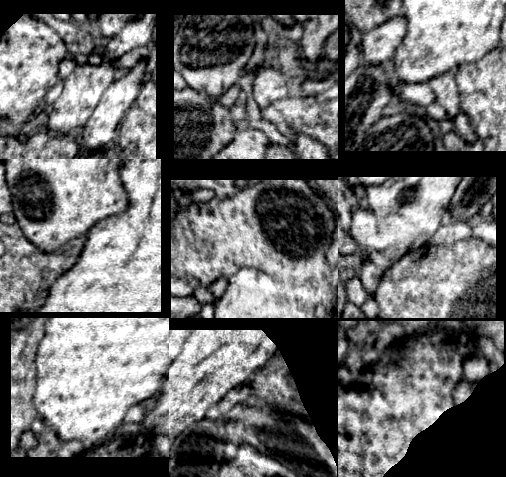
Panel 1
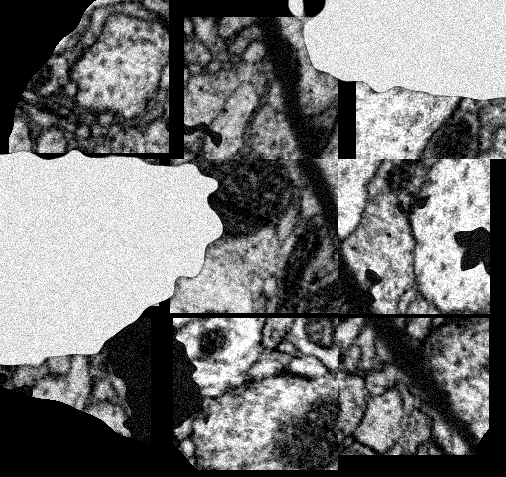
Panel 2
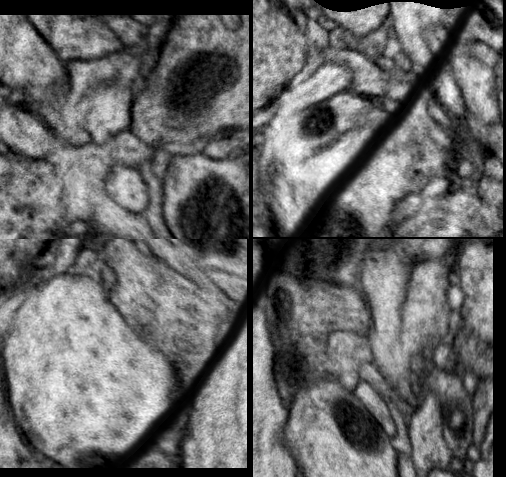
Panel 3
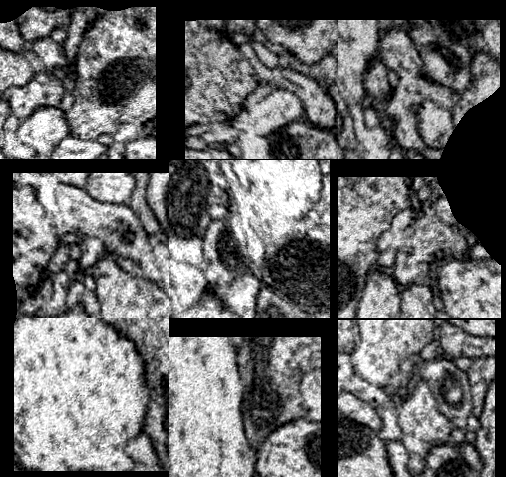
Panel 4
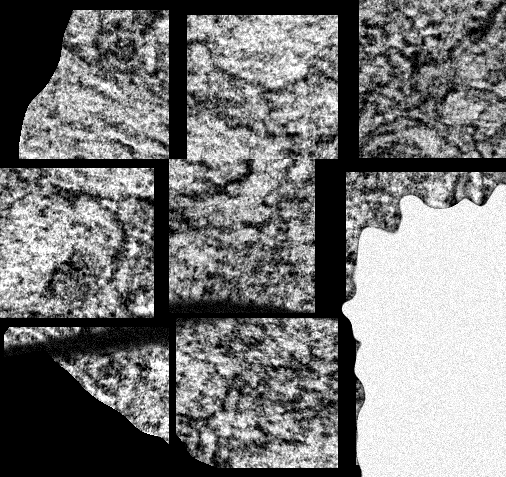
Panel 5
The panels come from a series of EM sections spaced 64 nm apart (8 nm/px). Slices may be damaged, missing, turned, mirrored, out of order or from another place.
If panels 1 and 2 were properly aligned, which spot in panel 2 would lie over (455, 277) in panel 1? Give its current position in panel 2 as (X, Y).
(277, 408)

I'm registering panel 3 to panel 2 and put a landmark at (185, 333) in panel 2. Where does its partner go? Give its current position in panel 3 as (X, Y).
(349, 113)

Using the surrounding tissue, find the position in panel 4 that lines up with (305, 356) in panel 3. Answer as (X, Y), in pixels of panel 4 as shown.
(277, 394)

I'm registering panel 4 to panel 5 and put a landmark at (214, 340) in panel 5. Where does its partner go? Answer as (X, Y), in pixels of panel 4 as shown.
(439, 290)

